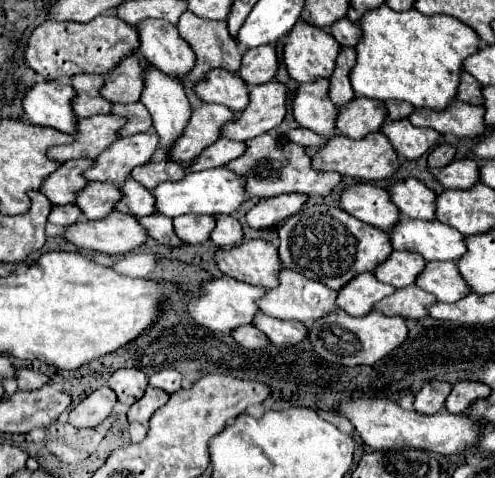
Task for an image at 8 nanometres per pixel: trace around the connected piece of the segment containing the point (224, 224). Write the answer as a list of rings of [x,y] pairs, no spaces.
[[[216,215],[216,229],[210,233],[210,241],[218,247],[238,245],[242,241],[242,227],[230,215]]]

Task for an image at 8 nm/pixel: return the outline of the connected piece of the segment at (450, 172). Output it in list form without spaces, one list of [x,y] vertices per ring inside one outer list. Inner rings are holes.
[[[464,157],[454,159],[444,169],[432,171],[436,181],[446,189],[468,189],[478,183],[478,161]]]

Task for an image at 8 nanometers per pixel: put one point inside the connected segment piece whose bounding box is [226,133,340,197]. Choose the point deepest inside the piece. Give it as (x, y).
(271, 167)

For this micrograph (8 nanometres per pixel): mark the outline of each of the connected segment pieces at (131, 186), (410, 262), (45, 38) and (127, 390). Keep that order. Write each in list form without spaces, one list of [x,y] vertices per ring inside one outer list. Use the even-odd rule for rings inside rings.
[[[128,177],[128,181],[124,181],[124,185],[120,185],[120,189],[124,189],[124,201],[120,201],[120,205],[116,205],[116,211],[130,213],[130,215],[152,215],[152,213],[156,213],[152,193],[148,189],[144,189],[132,177]]]
[[[392,251],[392,257],[388,257],[388,261],[384,261],[384,265],[380,265],[380,269],[376,269],[374,275],[378,281],[388,283],[392,287],[406,287],[414,283],[424,263],[426,261],[418,253]]]
[[[100,15],[88,23],[56,23],[44,21],[38,25],[26,45],[24,59],[44,79],[72,77],[78,73],[108,73],[116,61],[138,49],[136,27],[120,21],[114,15]]]
[[[118,369],[108,379],[108,387],[116,393],[122,405],[130,407],[134,401],[138,401],[144,395],[148,379],[140,369]]]

